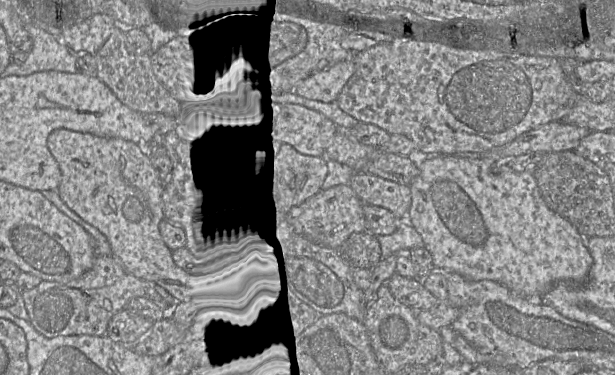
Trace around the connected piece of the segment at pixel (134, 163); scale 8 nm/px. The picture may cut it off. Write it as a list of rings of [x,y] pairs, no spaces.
[[[60,128],[49,134],[47,147],[61,170],[62,181],[57,189],[60,198],[77,215],[107,237],[112,255],[125,270],[165,288],[180,302],[198,300],[210,294],[212,283],[201,271],[188,268],[181,259],[181,249],[171,250],[161,236],[159,225],[165,218],[162,200],[164,186],[146,153],[147,146],[139,146],[121,138],[98,137]]]

